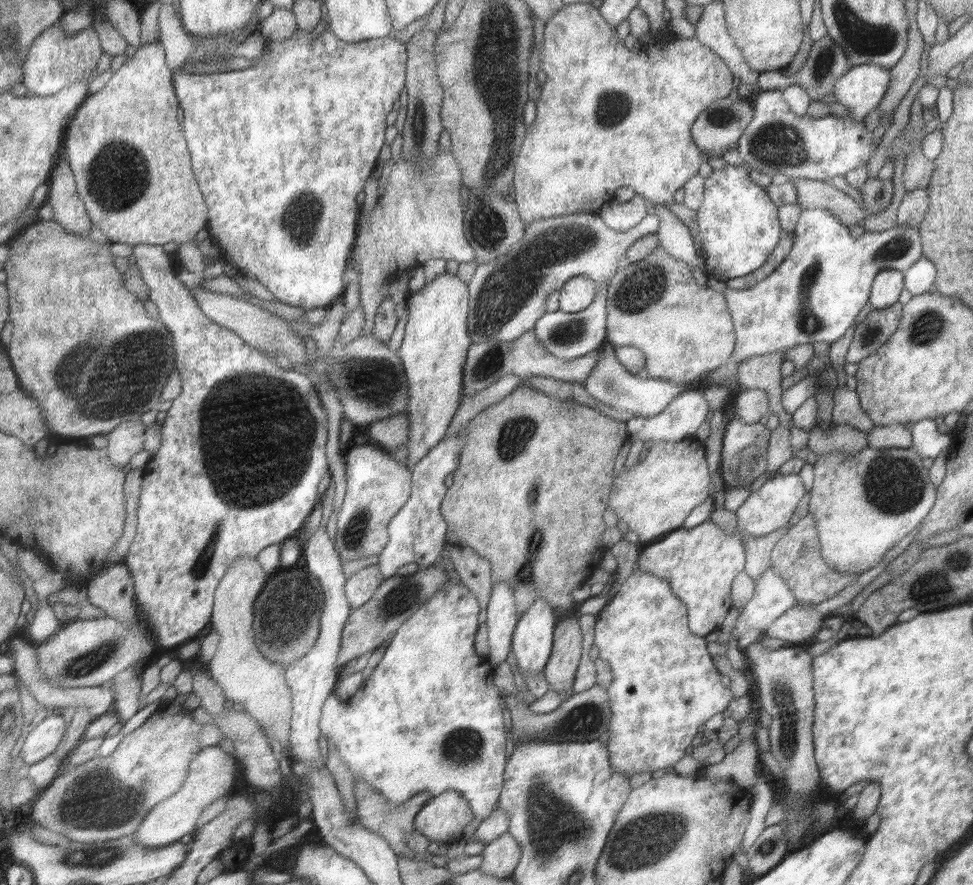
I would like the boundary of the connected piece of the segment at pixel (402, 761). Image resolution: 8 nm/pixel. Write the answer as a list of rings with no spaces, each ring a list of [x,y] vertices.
[[[463,580],[456,584],[448,581],[448,585],[440,593],[436,593],[406,624],[402,625],[394,640],[391,641],[386,651],[388,654],[382,660],[382,664],[378,666],[376,674],[372,674],[372,678],[365,682],[358,694],[355,694],[350,700],[342,701],[335,692],[324,708],[324,720],[322,721],[324,736],[327,736],[329,742],[336,743],[341,760],[349,767],[355,780],[366,780],[374,788],[380,788],[384,796],[387,796],[391,802],[398,804],[408,802],[418,796],[420,792],[432,792],[436,797],[448,790],[458,790],[470,800],[472,808],[475,809],[475,816],[484,821],[489,819],[496,808],[501,806],[501,798],[507,782],[508,758],[511,758],[508,756],[508,734],[506,734],[506,718],[504,718],[504,708],[502,708],[502,701],[507,698],[493,680],[497,665],[492,663],[489,656],[481,655],[477,651],[476,636],[482,626],[482,622],[480,622],[482,609],[478,593],[472,591]]]

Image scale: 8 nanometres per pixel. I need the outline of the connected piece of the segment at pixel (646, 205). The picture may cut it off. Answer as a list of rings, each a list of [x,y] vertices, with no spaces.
[[[635,194],[626,202],[612,200],[603,204],[598,211],[604,224],[618,232],[626,232],[635,228],[651,211],[652,205],[642,196]]]

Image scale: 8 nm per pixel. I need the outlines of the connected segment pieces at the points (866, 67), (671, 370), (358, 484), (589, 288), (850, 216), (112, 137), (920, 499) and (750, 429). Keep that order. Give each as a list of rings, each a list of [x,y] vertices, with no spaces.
[[[859,64],[840,76],[833,85],[837,102],[850,110],[854,122],[866,122],[866,116],[879,106],[888,91],[891,75],[876,64]]]
[[[659,246],[646,259],[617,272],[608,287],[606,341],[642,350],[647,357],[643,374],[650,378],[691,383],[723,367],[735,349],[735,328],[726,298],[696,283],[692,270]]]
[[[358,446],[348,454],[350,492],[340,514],[337,549],[345,562],[381,556],[391,541],[391,522],[412,499],[415,472],[380,448]]]
[[[588,275],[578,276],[569,280],[560,291],[562,293],[561,309],[564,312],[582,312],[592,306],[595,300],[598,284]]]
[[[805,178],[791,179],[796,191],[798,191],[798,202],[801,209],[824,208],[828,209],[833,216],[839,219],[840,224],[846,227],[853,225],[862,226],[867,218],[858,202],[843,191],[836,189],[834,184],[827,181],[810,180]]]
[[[159,41],[158,43],[143,45],[138,49],[137,54],[119,69],[106,87],[93,95],[90,94],[83,106],[80,107],[69,128],[65,154],[70,158],[72,168],[76,173],[78,190],[80,195],[84,197],[84,201],[86,201],[86,206],[96,227],[104,231],[112,243],[126,243],[129,245],[163,245],[170,244],[170,242],[180,245],[192,241],[198,243],[200,236],[203,236],[206,230],[208,231],[211,224],[211,208],[201,187],[199,177],[195,172],[195,161],[190,146],[188,146],[187,132],[183,127],[183,123],[180,122],[180,118],[178,118],[181,100],[175,84],[175,74],[172,67],[168,65],[168,56],[166,56],[164,44]]]
[[[867,447],[851,456],[845,456],[843,452],[827,452],[819,454],[813,468],[809,513],[816,520],[822,559],[829,568],[838,572],[862,574],[876,567],[894,545],[918,528],[937,500],[937,487],[931,482],[924,459],[912,447]]]
[[[734,416],[725,426],[722,448],[721,473],[728,488],[746,488],[767,471],[767,451],[771,438],[771,431],[760,424],[745,424]]]

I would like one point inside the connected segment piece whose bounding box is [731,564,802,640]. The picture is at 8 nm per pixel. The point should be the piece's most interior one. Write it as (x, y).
(772, 597)

